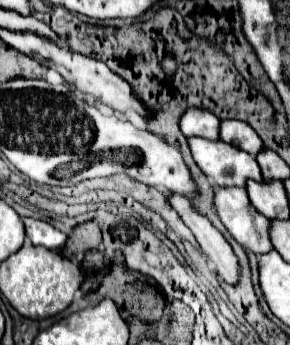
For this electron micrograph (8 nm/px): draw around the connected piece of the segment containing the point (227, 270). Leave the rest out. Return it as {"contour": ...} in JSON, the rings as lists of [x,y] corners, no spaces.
{"contour":[[[171,195],[171,199],[173,199],[175,211],[181,215],[181,219],[185,219],[187,227],[197,237],[203,253],[215,265],[215,271],[227,283],[235,283],[237,275],[239,275],[239,263],[237,263],[237,257],[235,257],[231,245],[225,241],[225,237],[211,225],[209,219],[205,219],[203,215],[197,215],[185,197]]]}

